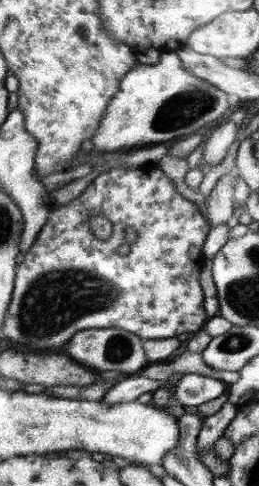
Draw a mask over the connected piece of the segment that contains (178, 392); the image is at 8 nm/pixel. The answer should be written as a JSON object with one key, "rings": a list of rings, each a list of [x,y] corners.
{"rings":[[[185,374],[176,384],[174,396],[185,406],[199,406],[228,393],[228,384],[220,379],[199,374]]]}

